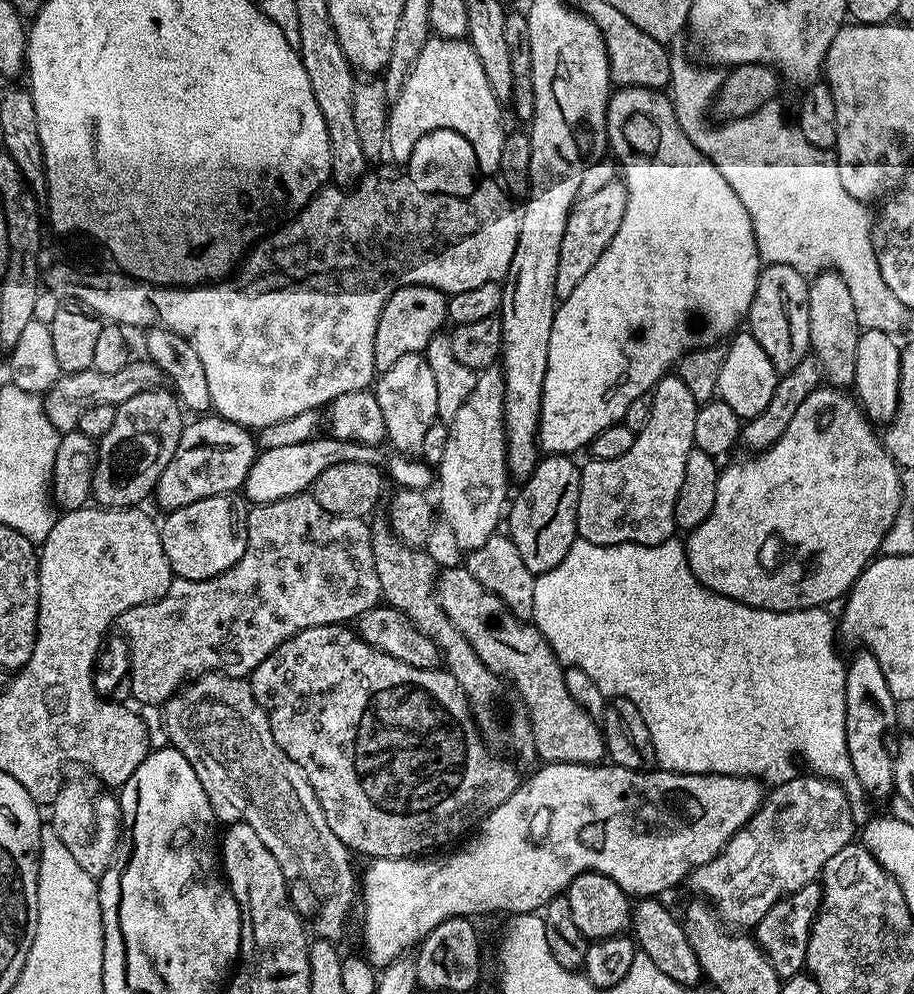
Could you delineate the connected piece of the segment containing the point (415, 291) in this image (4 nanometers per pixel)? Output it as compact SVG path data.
M402 284L382 306L378 330L374 334L374 366L377 373L390 370L403 356L423 353L448 320L448 296L425 284Z

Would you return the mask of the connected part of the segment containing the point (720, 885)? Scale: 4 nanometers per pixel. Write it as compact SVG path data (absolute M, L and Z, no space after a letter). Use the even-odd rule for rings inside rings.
M803 774L804 776L796 776L793 780L788 780L785 784L780 784L776 789L769 791L765 795L764 800L760 804L760 808L745 822L730 838L730 842L726 842L724 849L714 857L710 862L706 862L702 866L691 869L690 881L692 880L692 888L714 909L717 917L725 925L731 926L736 930L752 930L755 929L762 917L766 914L766 910L770 910L770 906L774 906L774 902L778 902L782 897L789 896L794 890L798 890L802 886L813 883L819 877L820 871L826 866L826 862L830 862L830 858L834 858L834 854L838 854L838 850L842 850L846 845L853 843L852 836L852 819L854 813L852 803L848 801L848 795L845 794L840 785L833 780L826 780L823 776L815 774Z

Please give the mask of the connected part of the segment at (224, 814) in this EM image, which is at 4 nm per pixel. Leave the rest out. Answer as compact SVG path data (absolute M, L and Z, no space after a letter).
M205 672L203 676L195 677L191 682L185 684L176 695L164 701L162 711L164 711L164 732L168 735L167 743L171 747L177 748L186 758L186 762L190 762L190 766L194 766L194 774L198 774L198 782L202 782L202 790L206 790L206 794L210 798L210 806L215 819L228 824L242 823L254 826L254 830L258 830L258 838L262 838L266 850L270 850L270 854L274 854L274 858L288 882L288 896L292 900L292 906L297 914L306 921L307 927L313 933L316 931L315 935L319 939L340 942L344 936L344 927L348 924L348 911L352 908L354 890L356 888L357 891L358 888L358 880L357 877L355 880L352 874L352 862L348 858L348 856L350 857L350 849L339 840L334 834L334 830L330 830L330 822L326 822L326 814L322 814L322 806L318 802L304 771L280 749L278 742L274 742L274 734L270 730L268 715L262 710L262 706L258 706L252 693L251 683L239 676L226 676L222 672Z

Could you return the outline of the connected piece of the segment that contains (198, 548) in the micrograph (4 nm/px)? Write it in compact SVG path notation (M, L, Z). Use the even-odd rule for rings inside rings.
M229 494L202 498L167 513L160 524L160 537L173 573L185 580L209 580L230 570L246 550L249 511L239 495Z

